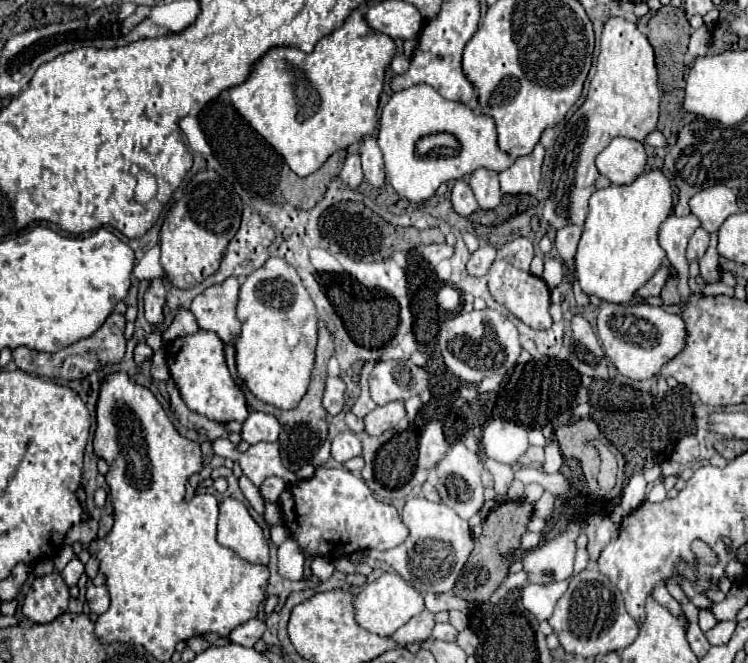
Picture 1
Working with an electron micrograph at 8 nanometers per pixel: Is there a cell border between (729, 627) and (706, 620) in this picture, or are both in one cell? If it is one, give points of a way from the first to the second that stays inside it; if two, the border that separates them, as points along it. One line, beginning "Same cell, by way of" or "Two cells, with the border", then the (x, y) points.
Two cells, with the border (705, 634), (705, 632), (707, 632), (707, 630), (711, 630), (711, 628), (713, 628), (713, 626), (715, 626), (715, 624), (717, 624), (718, 621)

